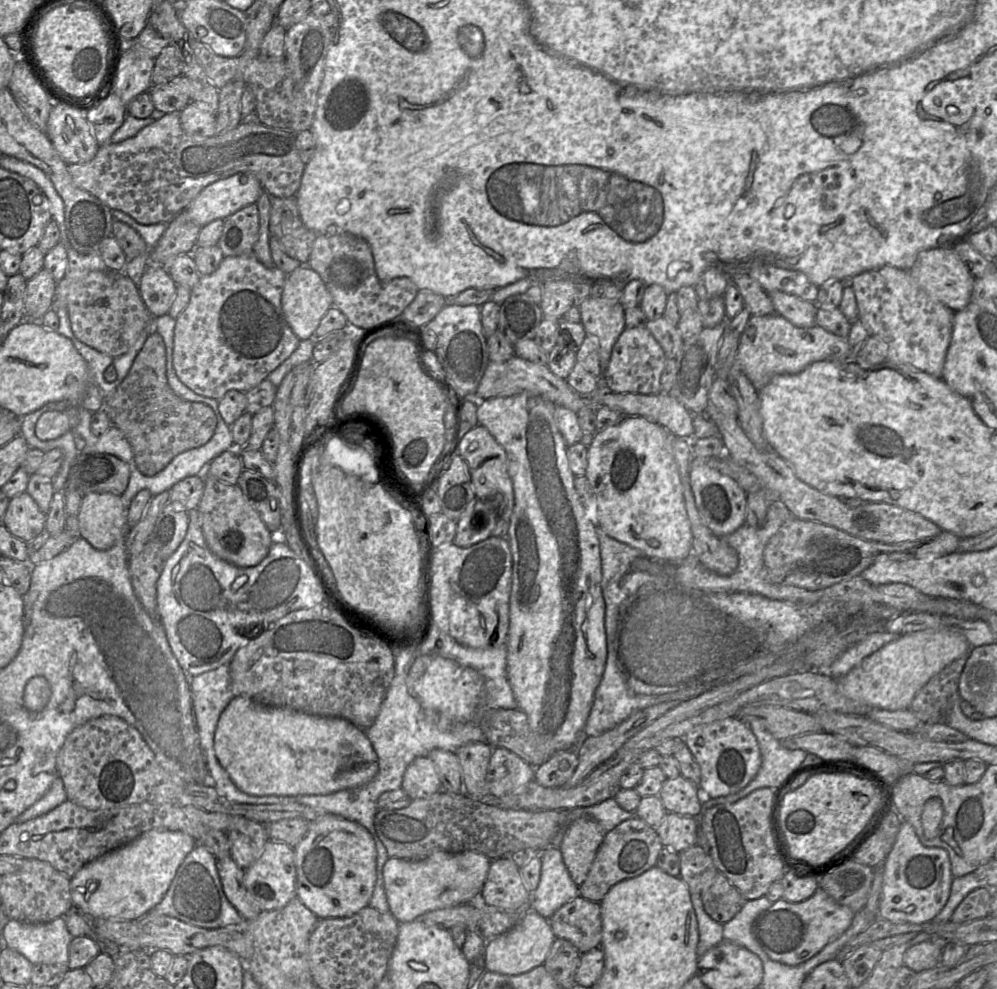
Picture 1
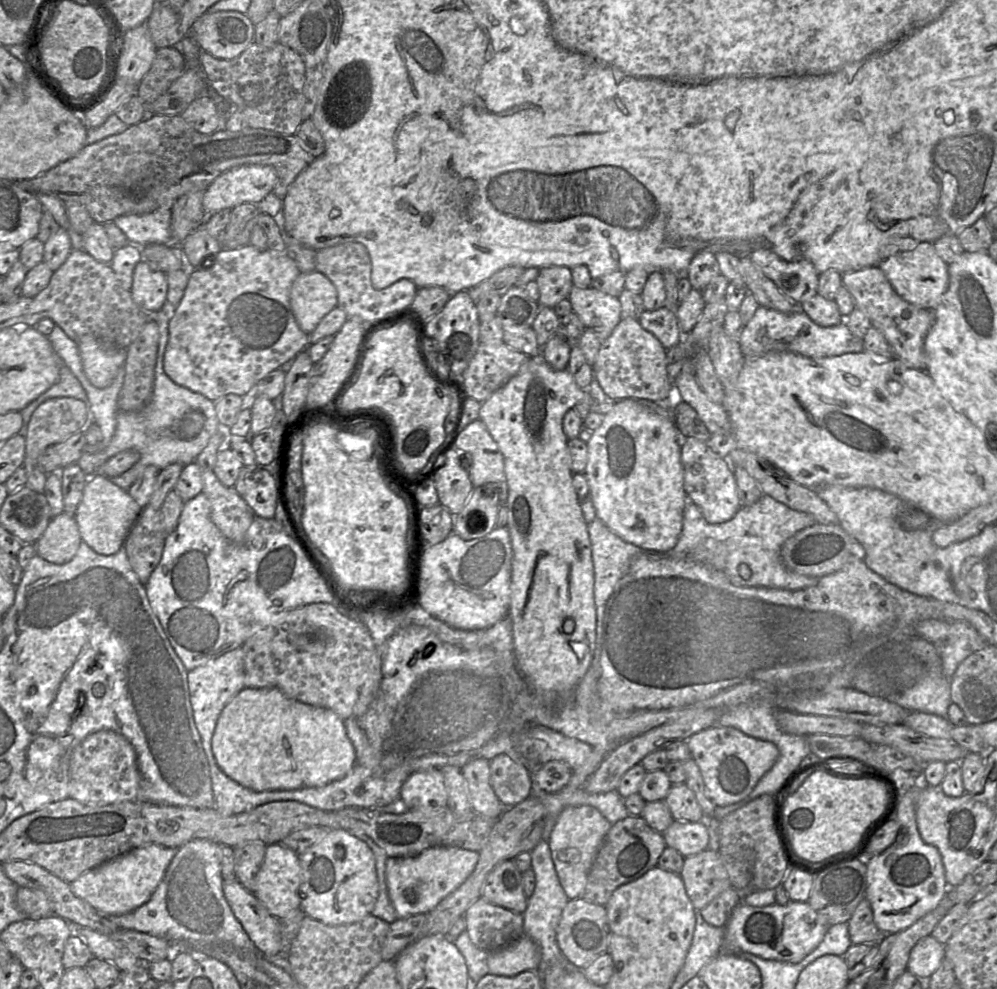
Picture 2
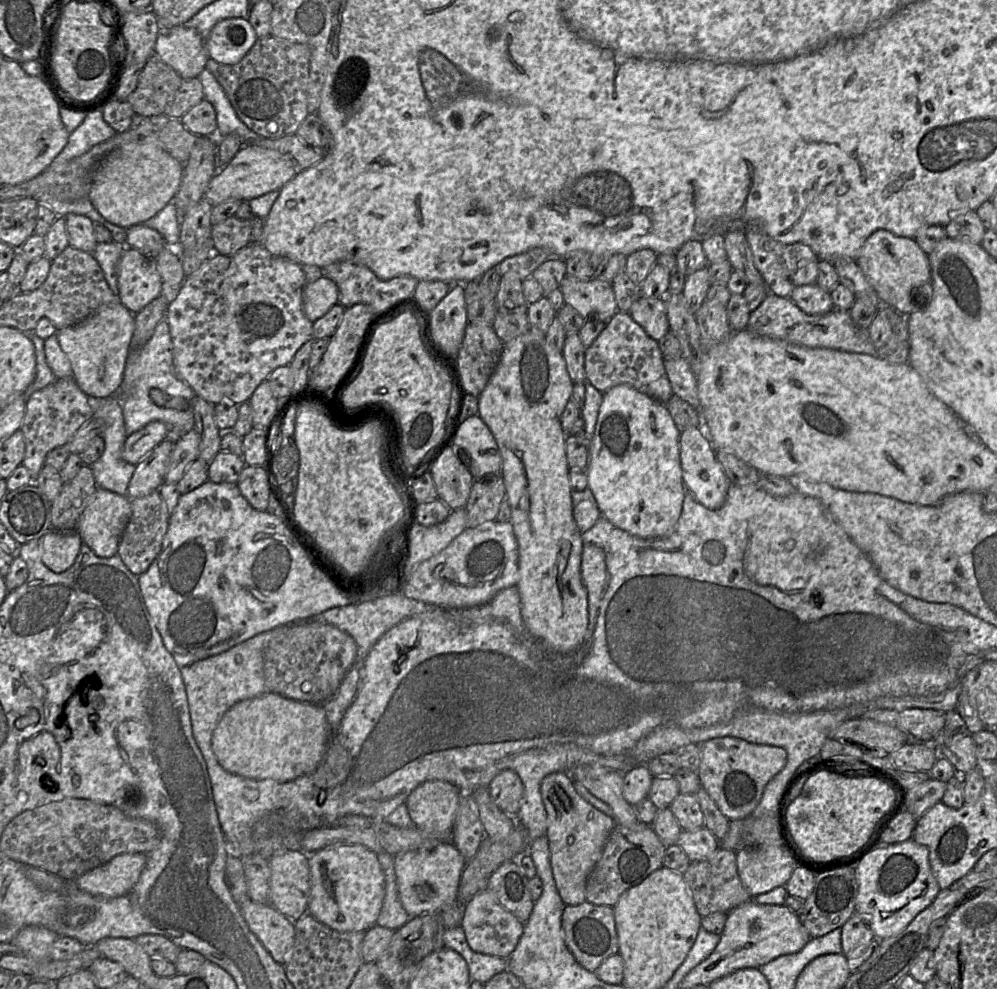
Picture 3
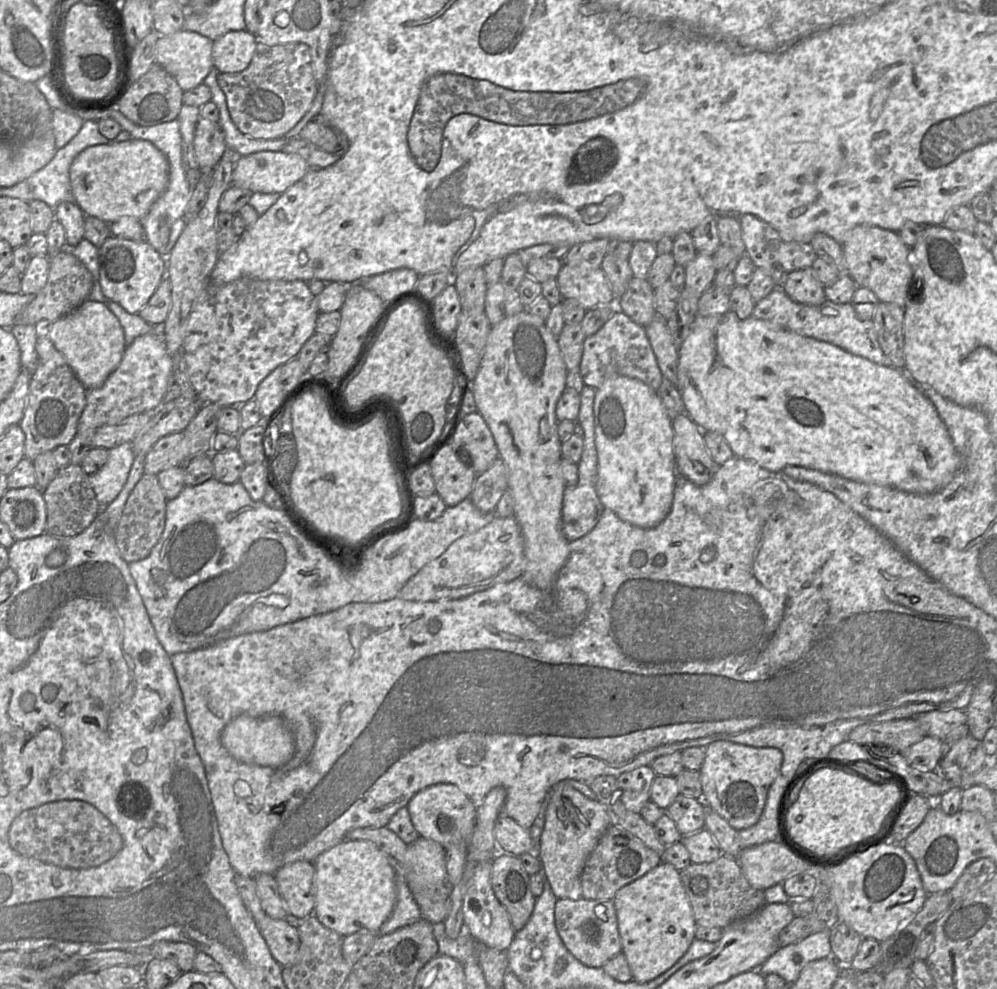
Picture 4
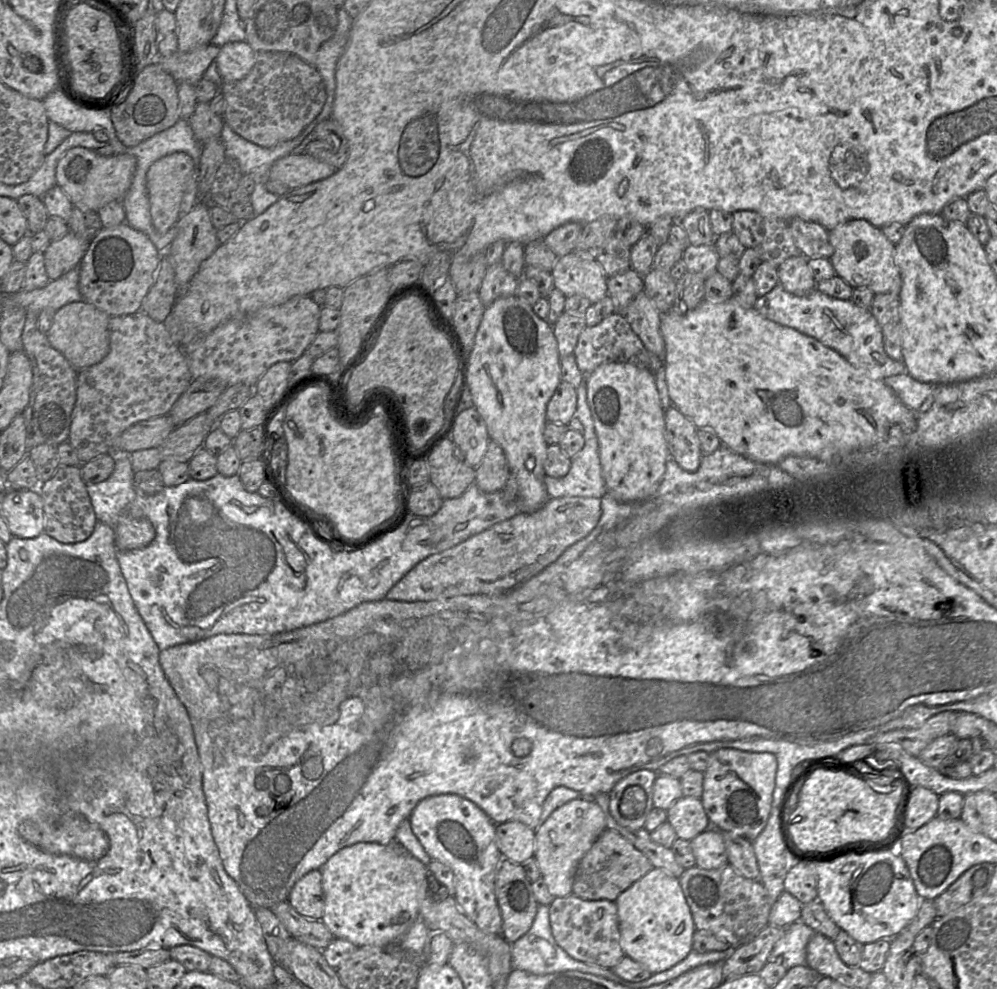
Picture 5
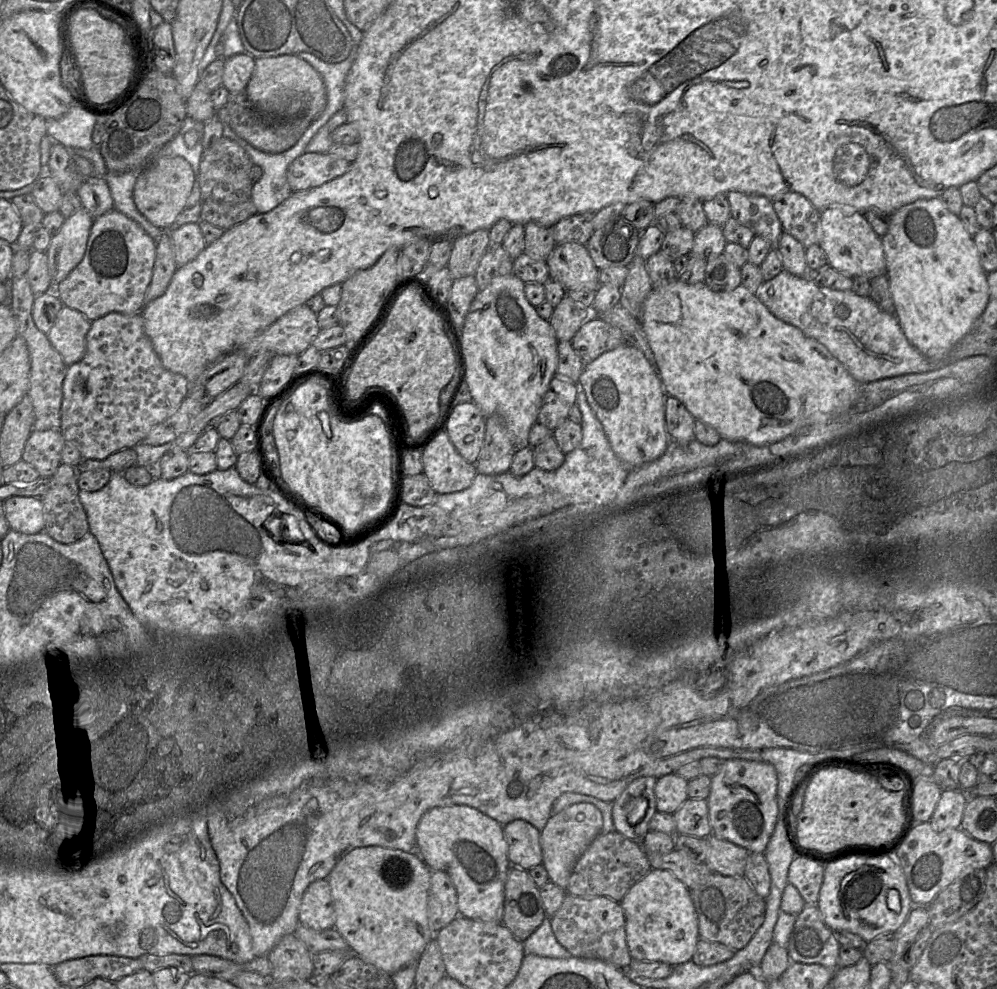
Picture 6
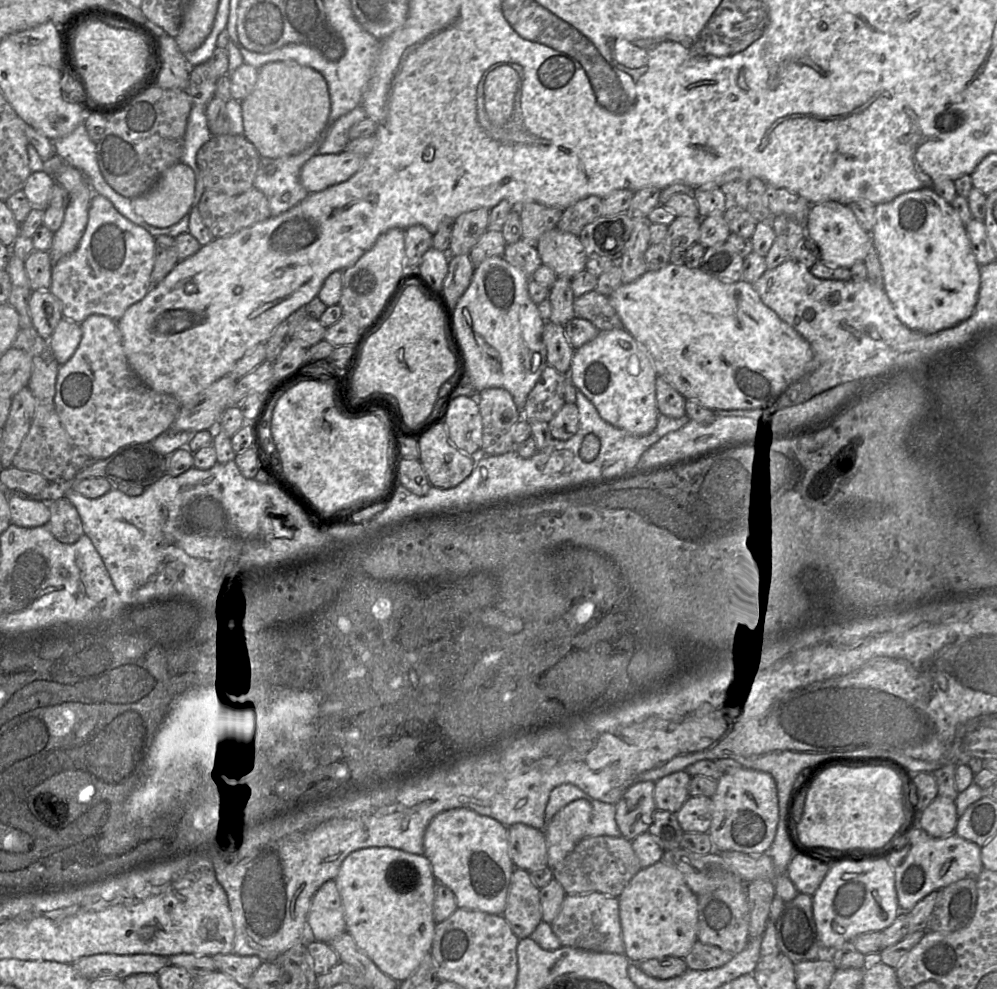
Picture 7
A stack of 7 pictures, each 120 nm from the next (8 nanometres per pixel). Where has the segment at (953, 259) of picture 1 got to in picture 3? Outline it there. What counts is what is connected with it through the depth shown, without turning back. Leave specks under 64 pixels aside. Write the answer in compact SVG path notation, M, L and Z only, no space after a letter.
M876 230L866 239L855 261L882 304L903 315L919 311L928 304L932 292L929 259L913 238Z

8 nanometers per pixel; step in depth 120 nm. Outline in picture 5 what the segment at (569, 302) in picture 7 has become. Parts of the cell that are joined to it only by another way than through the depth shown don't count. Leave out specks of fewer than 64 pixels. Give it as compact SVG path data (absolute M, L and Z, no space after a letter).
M563 312L553 325L554 336L558 343L561 358L574 354L578 338L586 327L585 313L569 314Z

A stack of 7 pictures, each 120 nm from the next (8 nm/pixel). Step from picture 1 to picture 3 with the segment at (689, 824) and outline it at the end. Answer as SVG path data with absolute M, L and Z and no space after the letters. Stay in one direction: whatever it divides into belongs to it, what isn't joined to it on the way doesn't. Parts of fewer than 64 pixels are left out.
M705 826L694 831L682 830L677 844L691 862L698 862L711 857L719 848L720 842Z

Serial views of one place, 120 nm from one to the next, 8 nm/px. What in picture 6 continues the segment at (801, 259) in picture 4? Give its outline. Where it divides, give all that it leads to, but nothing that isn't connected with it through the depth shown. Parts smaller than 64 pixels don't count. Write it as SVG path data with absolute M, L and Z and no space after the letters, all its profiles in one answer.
M731 191L726 196L730 204L731 217L748 227L755 236L764 238L772 249L777 249L784 231L772 199L736 191Z

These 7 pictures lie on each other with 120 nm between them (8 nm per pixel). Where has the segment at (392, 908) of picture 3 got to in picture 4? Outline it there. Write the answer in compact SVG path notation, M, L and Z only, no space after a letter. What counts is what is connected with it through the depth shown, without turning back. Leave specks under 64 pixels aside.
M395 873L395 883L396 904L389 919L381 926L379 935L394 933L400 928L412 925L423 919L404 878Z

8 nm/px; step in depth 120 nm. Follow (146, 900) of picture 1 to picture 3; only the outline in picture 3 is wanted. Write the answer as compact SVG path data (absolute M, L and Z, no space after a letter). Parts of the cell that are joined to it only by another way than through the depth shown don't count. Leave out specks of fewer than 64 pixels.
M133 853L114 857L74 882L80 890L97 897L116 898L127 894L137 883L148 854Z

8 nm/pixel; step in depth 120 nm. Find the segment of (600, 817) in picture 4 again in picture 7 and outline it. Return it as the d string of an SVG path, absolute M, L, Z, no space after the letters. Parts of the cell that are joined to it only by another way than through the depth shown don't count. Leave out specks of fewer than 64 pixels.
M584 799L574 800L560 809L543 830L548 853L547 866L552 870L585 837L592 808Z

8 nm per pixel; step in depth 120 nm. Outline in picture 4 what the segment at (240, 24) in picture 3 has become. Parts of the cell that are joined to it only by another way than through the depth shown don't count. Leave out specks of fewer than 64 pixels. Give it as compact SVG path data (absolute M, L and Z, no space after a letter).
M247 30L229 31L213 41L212 65L218 73L243 71L255 52L257 39Z

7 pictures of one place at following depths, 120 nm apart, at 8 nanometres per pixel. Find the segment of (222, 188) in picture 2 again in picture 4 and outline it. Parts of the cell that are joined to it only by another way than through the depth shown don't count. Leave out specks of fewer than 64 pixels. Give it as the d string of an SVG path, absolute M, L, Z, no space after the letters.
M259 151L240 156L232 171L232 185L261 193L283 193L309 171L308 163L296 153Z

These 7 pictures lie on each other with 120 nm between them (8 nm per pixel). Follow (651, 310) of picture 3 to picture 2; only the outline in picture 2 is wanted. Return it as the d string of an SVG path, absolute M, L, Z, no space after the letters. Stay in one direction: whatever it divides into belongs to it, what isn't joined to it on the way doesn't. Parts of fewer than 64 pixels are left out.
M668 306L654 311L645 310L638 321L645 330L651 332L661 342L665 349L678 345L684 336L676 311Z

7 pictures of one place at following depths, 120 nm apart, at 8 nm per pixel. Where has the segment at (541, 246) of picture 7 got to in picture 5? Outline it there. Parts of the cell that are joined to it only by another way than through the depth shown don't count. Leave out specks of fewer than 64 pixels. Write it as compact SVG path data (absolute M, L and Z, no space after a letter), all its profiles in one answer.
M574 252L559 257L551 271L554 287L566 297L581 295L596 303L608 295L607 276L596 260L584 259Z

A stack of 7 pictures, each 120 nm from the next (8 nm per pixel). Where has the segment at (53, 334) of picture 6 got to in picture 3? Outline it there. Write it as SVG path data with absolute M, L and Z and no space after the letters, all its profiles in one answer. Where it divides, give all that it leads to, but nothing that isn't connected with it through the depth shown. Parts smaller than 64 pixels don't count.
M121 302L107 303L75 325L57 330L59 345L71 363L72 376L87 396L117 395L130 351L135 315Z

